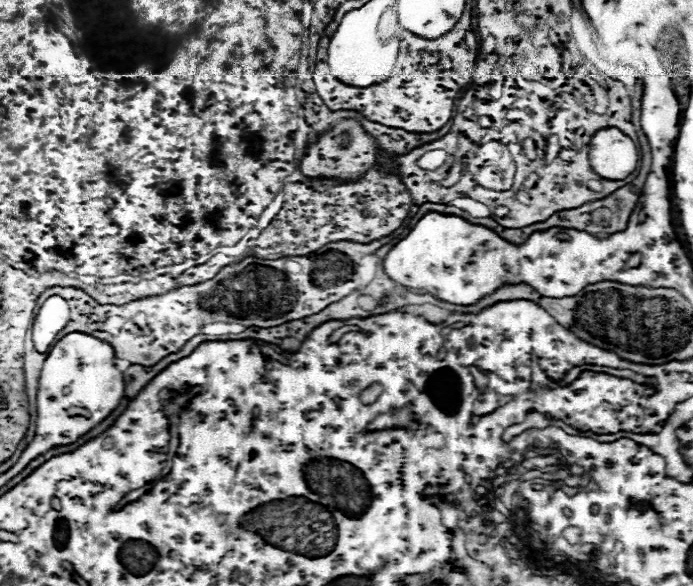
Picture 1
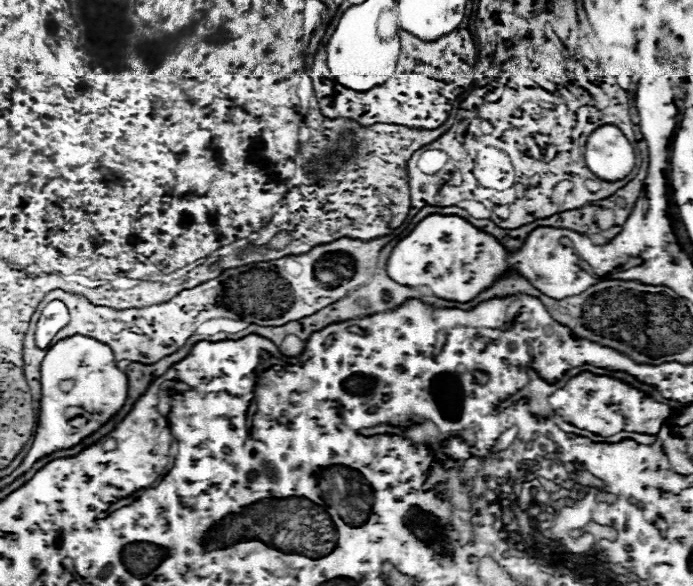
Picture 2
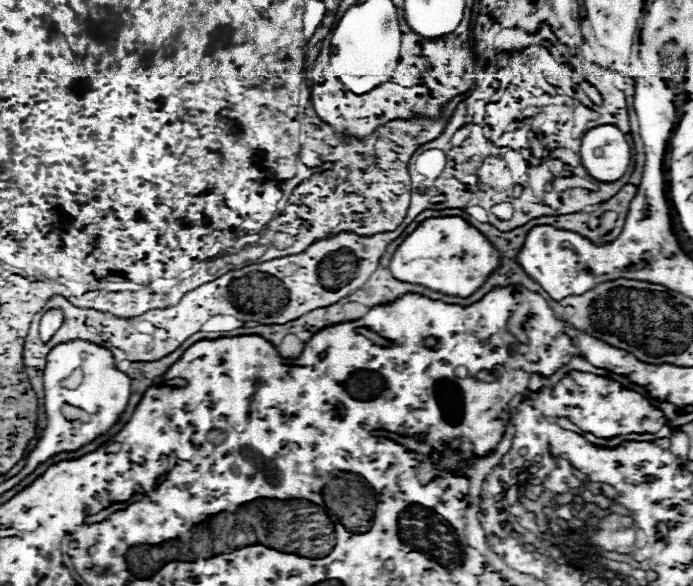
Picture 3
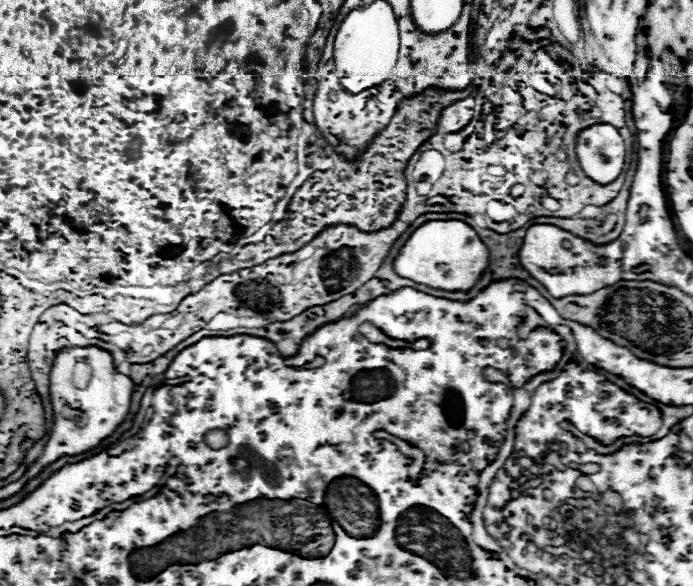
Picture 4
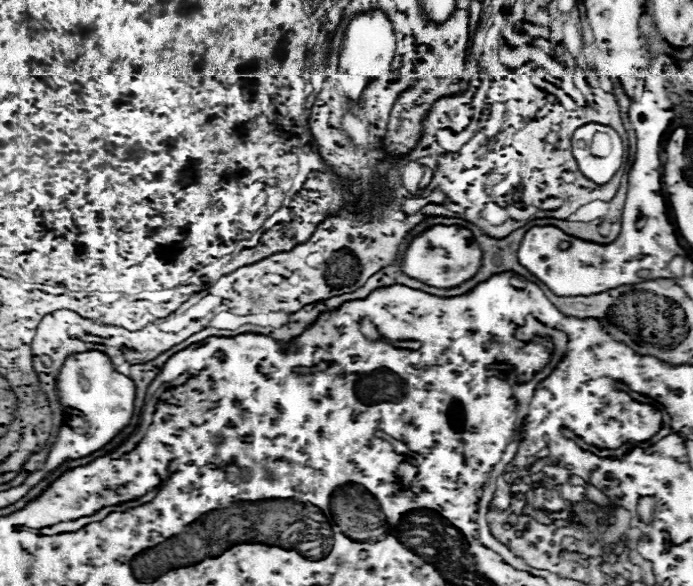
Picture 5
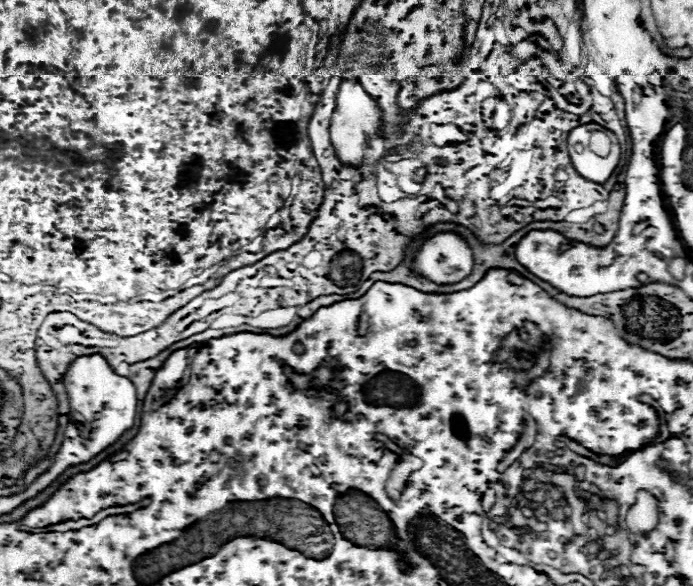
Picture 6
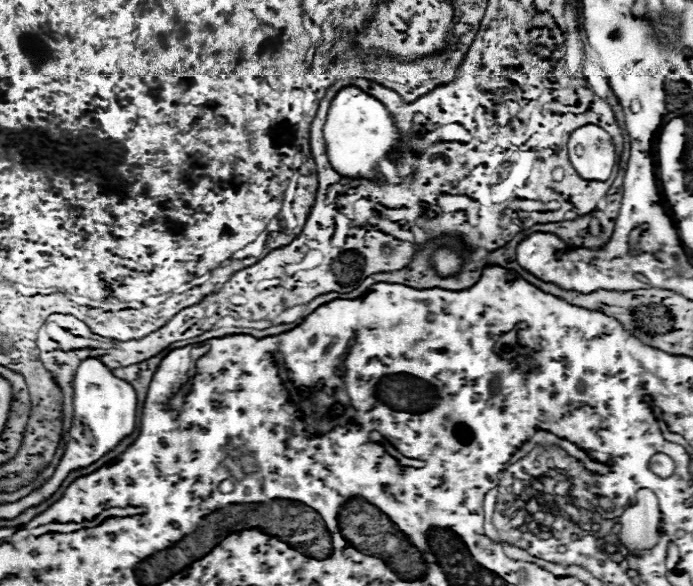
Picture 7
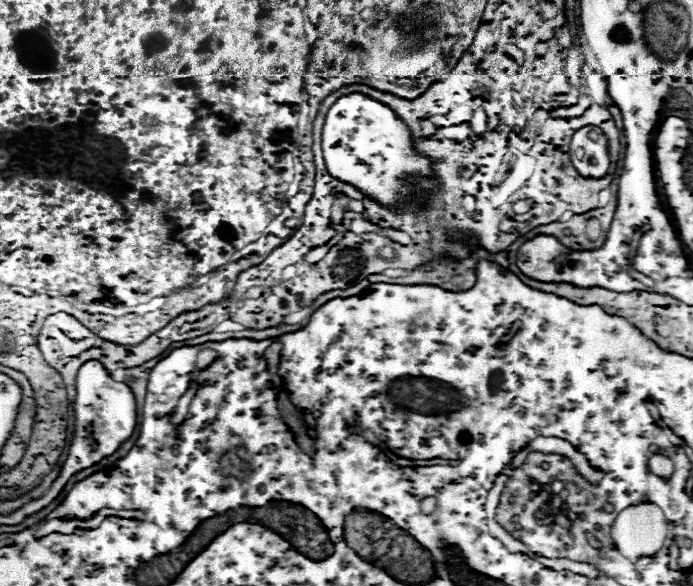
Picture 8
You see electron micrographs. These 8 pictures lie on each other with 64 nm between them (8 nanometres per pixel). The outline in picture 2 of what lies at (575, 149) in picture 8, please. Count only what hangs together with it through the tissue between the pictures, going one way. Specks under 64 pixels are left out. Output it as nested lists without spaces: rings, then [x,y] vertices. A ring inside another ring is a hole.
[[[606,124],[596,128],[586,140],[586,166],[606,182],[622,180],[634,168],[634,148],[620,128]]]

